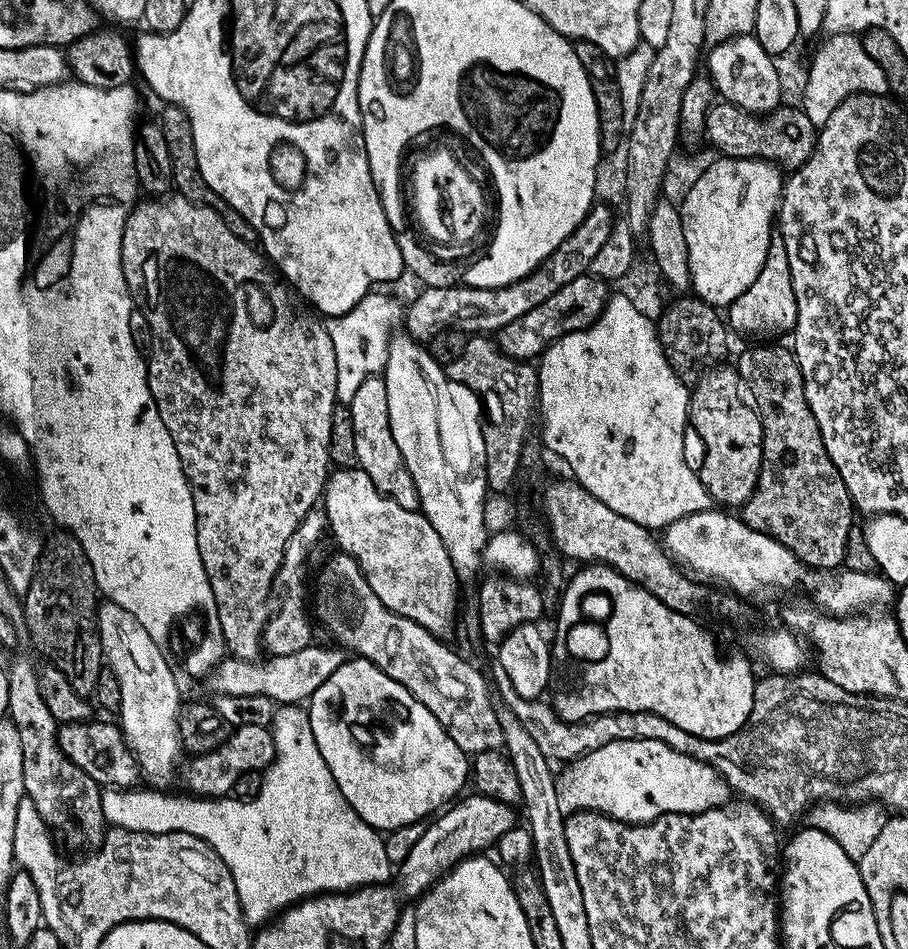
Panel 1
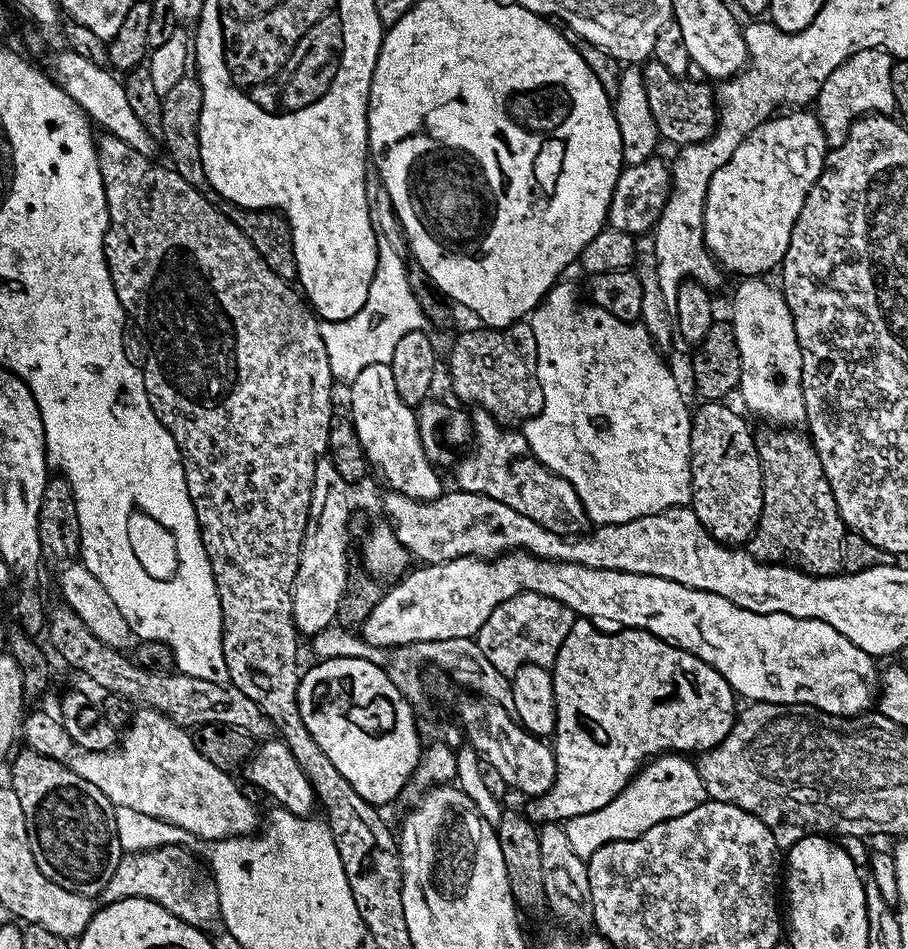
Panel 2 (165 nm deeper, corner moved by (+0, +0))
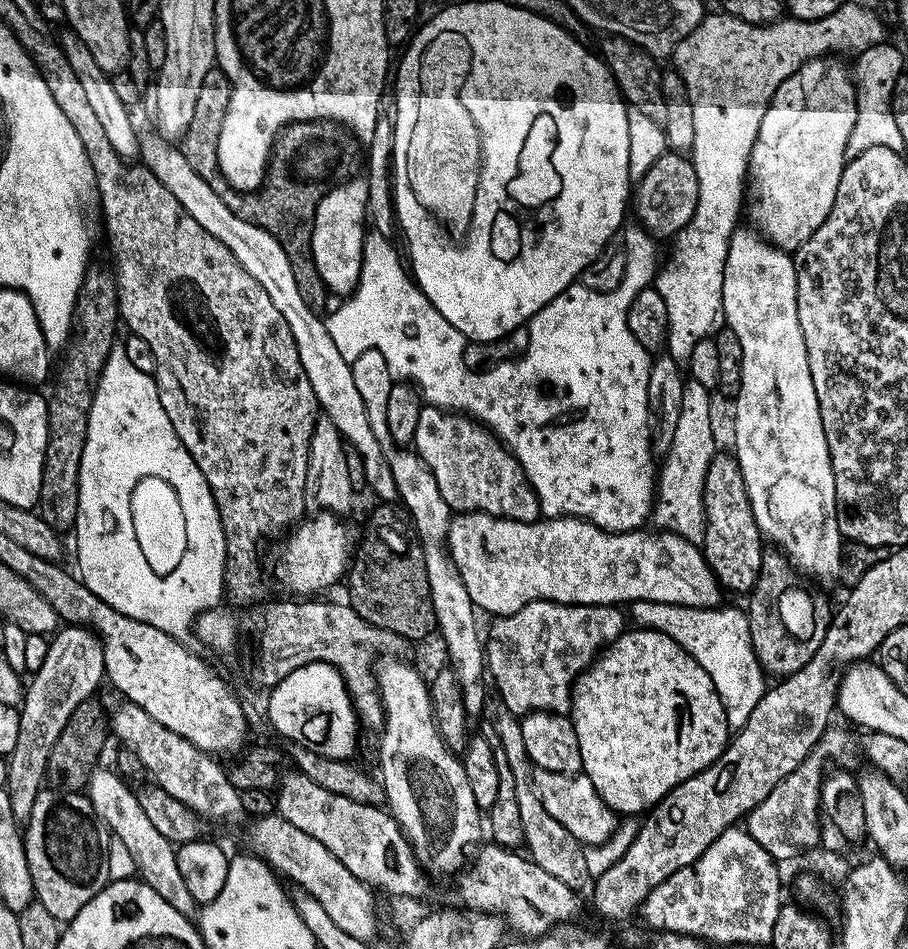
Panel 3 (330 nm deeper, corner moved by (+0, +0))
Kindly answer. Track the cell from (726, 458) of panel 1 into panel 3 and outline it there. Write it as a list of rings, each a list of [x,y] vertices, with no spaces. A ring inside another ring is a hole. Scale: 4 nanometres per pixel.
[[[717,451],[706,470],[705,490],[705,536],[701,542],[704,560],[725,591],[742,596],[751,593],[761,572],[764,557],[764,539],[754,522],[750,498],[746,494],[746,482],[740,473],[735,455]]]

